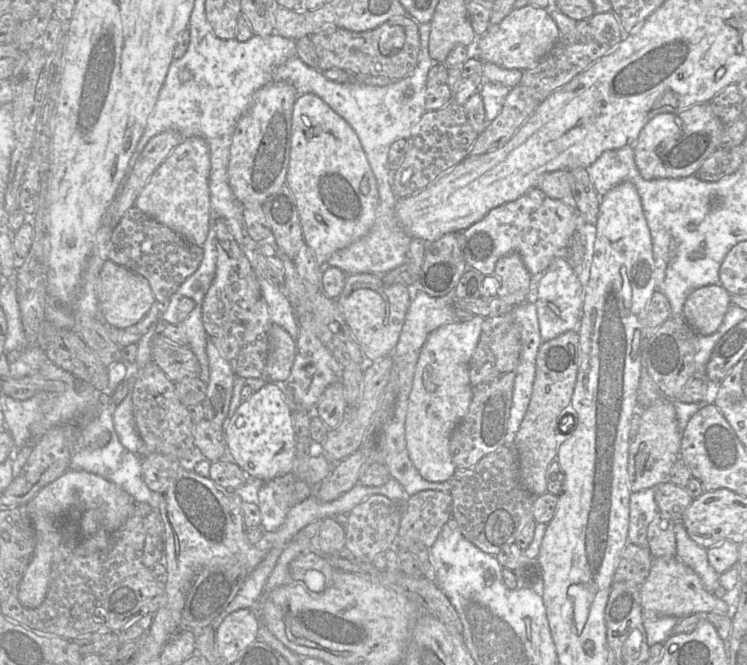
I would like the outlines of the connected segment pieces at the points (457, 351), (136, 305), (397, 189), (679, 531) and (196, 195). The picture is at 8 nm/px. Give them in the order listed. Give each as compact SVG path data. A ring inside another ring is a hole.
M474 316L469 321L443 325L429 334L421 348L408 401L405 437L410 460L429 482L449 481L457 470L450 453L450 438L472 401L470 359L484 319Z
M106 260L102 265L97 284L97 296L103 321L107 325L119 329L137 324L155 301L149 283L144 277L111 260Z
M451 101L442 109L426 111L407 139L401 165L392 173L392 189L396 197L405 198L421 191L458 165L469 156L478 136L479 133L471 126L462 105ZM408 168L413 168L413 174L408 181L402 183L401 176Z
M681 521L675 522L674 531L676 557L697 573L708 592L713 592L720 586L720 581L719 574L709 564L707 549L699 546L689 537Z
M200 136L182 139L150 177L134 207L187 242L202 247L210 227L209 175L210 151L206 140Z

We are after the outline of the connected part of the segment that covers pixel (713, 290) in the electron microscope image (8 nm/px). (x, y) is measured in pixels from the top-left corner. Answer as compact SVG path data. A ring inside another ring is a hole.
M721 284L706 285L688 295L682 316L697 335L707 336L720 327L730 304L731 294Z

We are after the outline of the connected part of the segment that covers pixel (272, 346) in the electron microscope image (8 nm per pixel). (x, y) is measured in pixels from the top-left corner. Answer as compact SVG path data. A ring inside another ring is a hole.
M271 323L268 330L269 352L265 364L268 381L281 387L287 381L296 355L296 342L281 326Z

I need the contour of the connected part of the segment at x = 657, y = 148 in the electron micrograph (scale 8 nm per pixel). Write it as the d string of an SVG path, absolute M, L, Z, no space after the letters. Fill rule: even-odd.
M709 103L695 104L680 112L658 114L643 127L633 145L635 164L646 180L695 175L704 160L719 148L725 127Z

